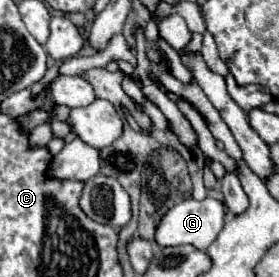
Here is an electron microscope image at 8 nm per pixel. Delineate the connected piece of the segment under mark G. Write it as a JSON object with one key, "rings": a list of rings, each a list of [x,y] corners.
{"rings":[[[190,198],[172,206],[156,226],[156,244],[158,246],[184,246],[192,244],[198,250],[206,250],[224,226],[224,204],[216,198],[206,198],[202,202]]]}

